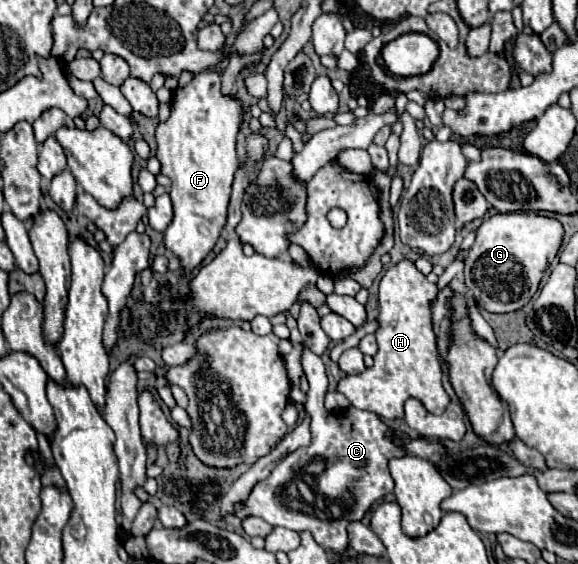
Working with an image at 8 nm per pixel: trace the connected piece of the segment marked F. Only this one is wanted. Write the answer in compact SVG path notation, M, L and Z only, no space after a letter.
M207 70L197 74L187 86L173 92L171 100L171 116L167 122L159 122L155 130L157 138L157 160L161 162L161 172L173 180L171 184L171 200L173 200L173 212L175 218L169 224L165 234L165 246L175 256L181 258L181 264L187 270L193 270L201 264L201 260L211 252L215 246L225 220L227 220L227 204L231 196L231 184L233 176L239 168L237 158L237 132L243 118L243 106L241 100L235 96L225 96L221 92L221 72L219 70Z

